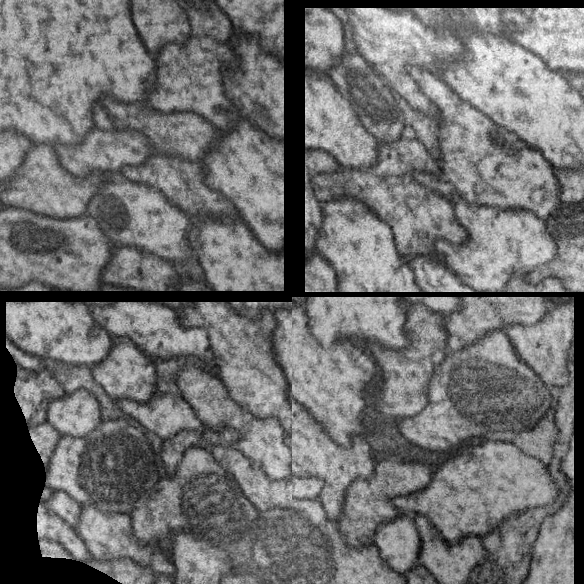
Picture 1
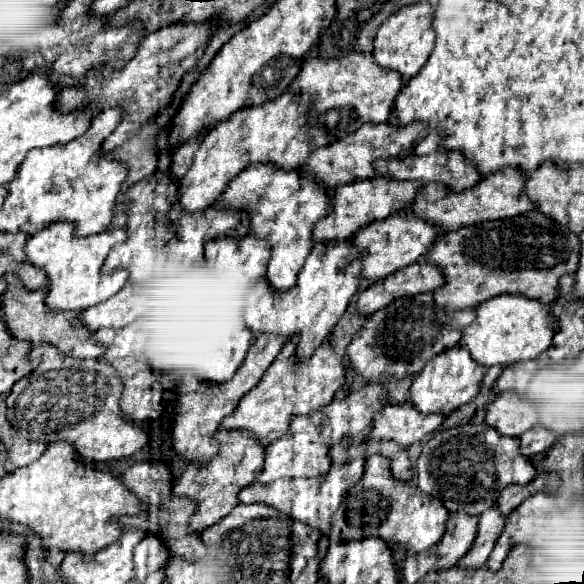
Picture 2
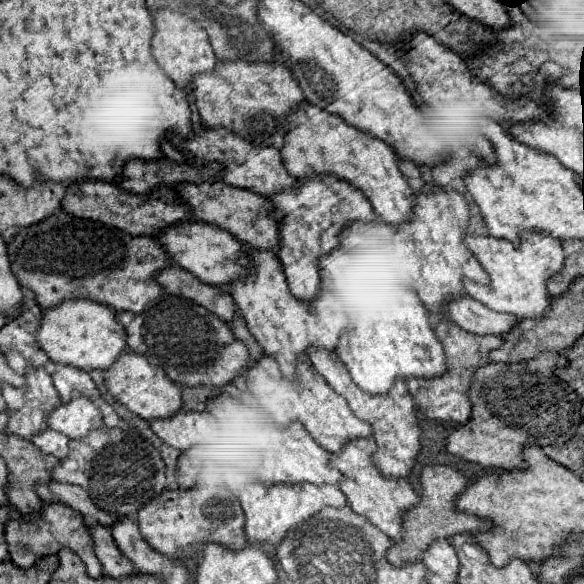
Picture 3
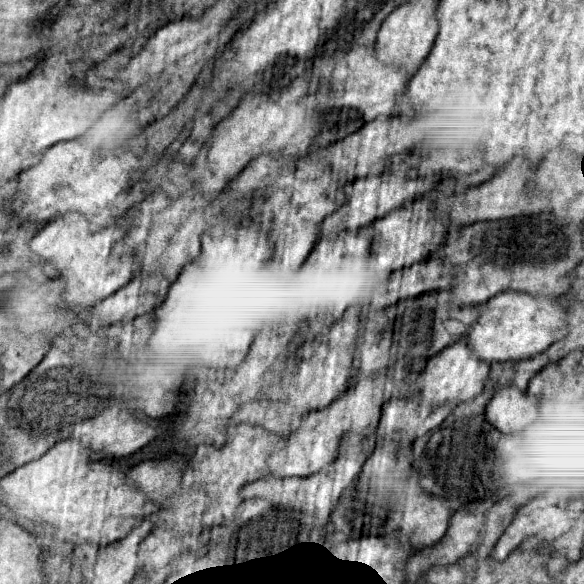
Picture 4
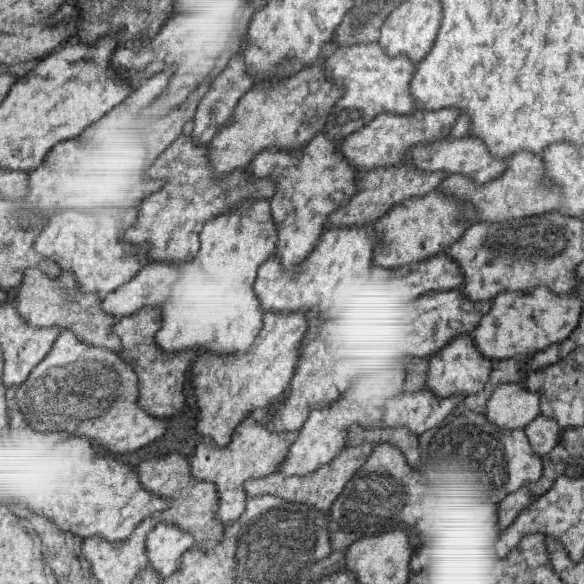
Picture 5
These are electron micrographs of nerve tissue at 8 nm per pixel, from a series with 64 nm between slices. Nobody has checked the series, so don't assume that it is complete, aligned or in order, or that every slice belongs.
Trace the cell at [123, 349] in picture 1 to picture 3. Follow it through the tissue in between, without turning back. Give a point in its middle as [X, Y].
[144, 391]

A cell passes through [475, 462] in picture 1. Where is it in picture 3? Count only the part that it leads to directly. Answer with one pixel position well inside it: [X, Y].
[534, 512]

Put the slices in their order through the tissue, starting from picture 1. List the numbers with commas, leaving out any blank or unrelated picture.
1, 5, 4, 2, 3

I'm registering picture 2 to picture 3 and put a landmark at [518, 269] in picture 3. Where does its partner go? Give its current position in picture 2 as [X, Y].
[65, 269]

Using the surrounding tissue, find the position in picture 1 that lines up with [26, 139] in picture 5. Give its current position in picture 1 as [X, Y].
[570, 147]

